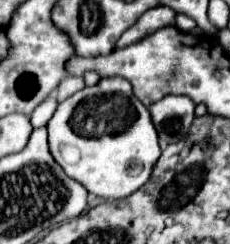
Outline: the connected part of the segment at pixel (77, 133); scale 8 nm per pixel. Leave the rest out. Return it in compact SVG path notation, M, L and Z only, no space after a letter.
M121 76L101 78L95 86L85 86L75 92L67 100L63 100L53 118L47 124L49 130L49 148L57 164L71 176L81 182L91 194L101 198L125 198L139 190L151 176L155 162L161 156L161 148L157 144L157 130L151 122L151 114L137 96L133 96L131 84Z

